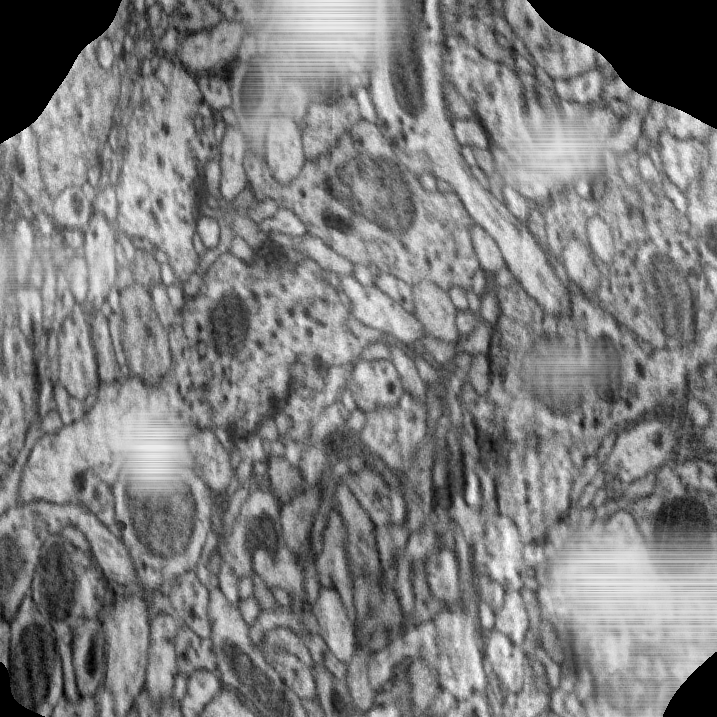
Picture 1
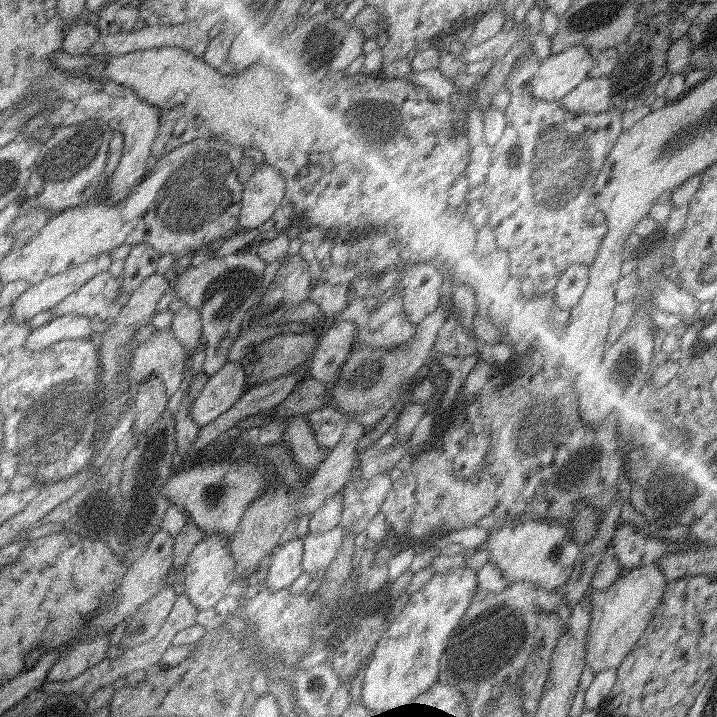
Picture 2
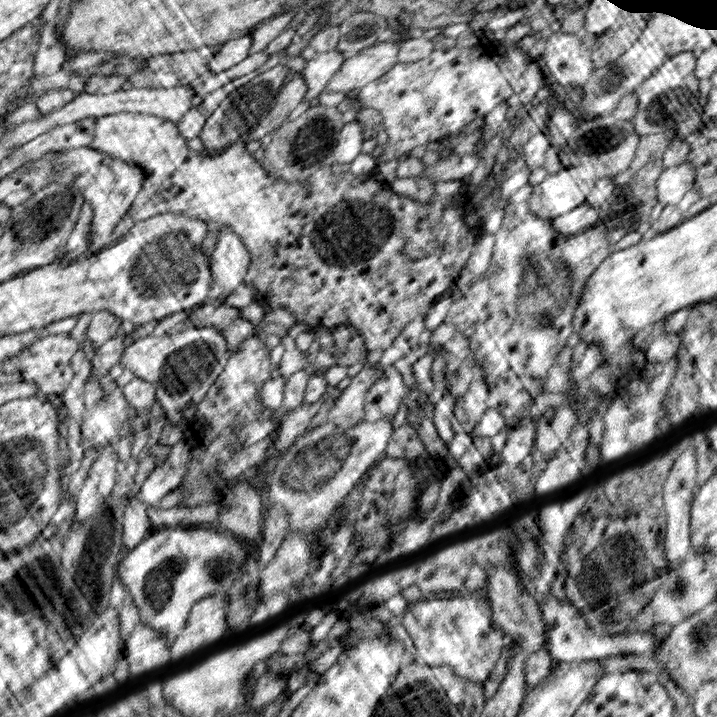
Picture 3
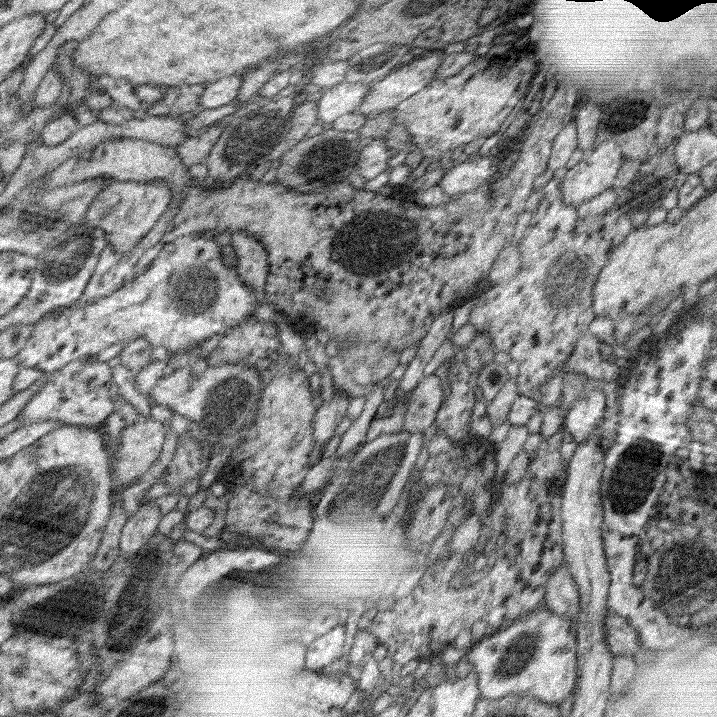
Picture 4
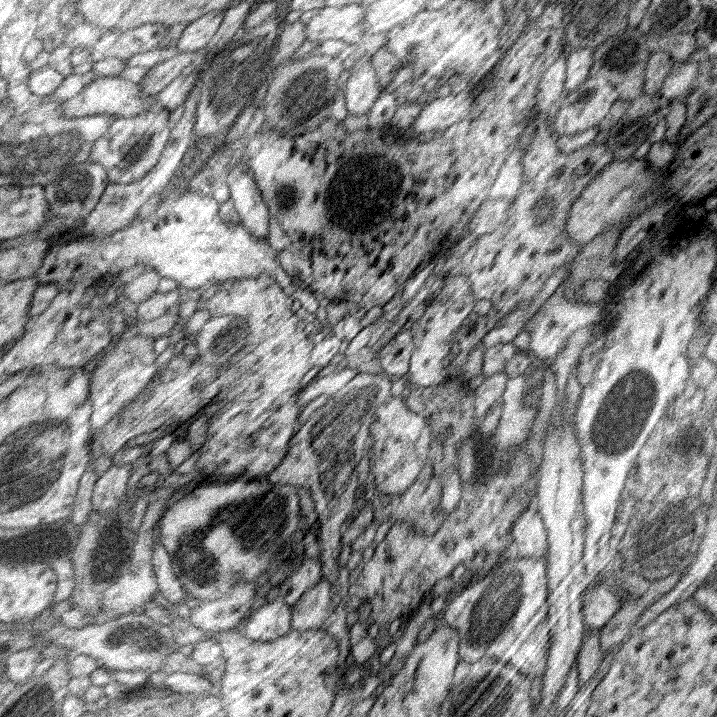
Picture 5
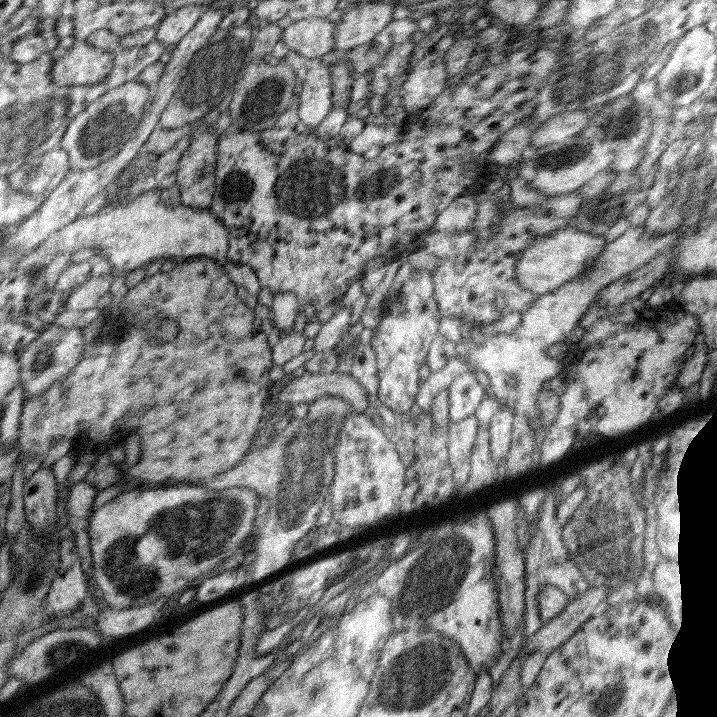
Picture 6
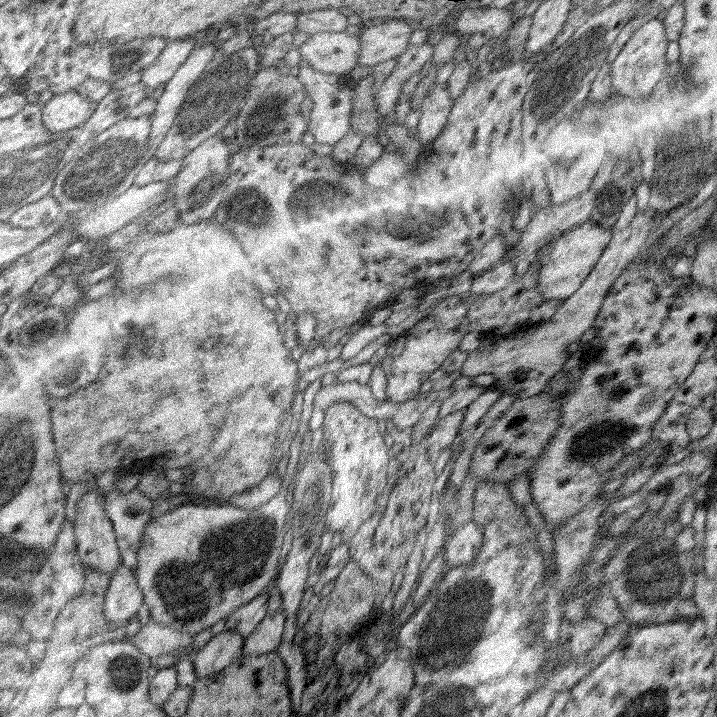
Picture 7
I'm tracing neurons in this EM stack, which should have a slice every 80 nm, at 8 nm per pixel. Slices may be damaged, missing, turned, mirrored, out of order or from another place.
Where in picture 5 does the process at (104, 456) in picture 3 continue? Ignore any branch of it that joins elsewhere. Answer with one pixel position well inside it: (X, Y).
(109, 489)

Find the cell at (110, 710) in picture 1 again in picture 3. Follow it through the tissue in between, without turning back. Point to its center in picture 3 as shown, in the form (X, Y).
(159, 268)

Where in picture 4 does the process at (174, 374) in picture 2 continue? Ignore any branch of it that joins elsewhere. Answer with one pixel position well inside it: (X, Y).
(142, 442)

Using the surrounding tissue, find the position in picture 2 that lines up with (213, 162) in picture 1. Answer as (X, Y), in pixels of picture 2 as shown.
(495, 25)

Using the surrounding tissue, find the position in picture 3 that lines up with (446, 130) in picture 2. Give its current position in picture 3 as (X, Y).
(433, 244)

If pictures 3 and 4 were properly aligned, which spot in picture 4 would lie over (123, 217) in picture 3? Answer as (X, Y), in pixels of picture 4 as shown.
(144, 245)

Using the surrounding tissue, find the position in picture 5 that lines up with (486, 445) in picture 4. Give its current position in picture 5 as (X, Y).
(460, 387)

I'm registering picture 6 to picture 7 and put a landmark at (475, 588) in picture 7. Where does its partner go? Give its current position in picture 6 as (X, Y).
(459, 541)

